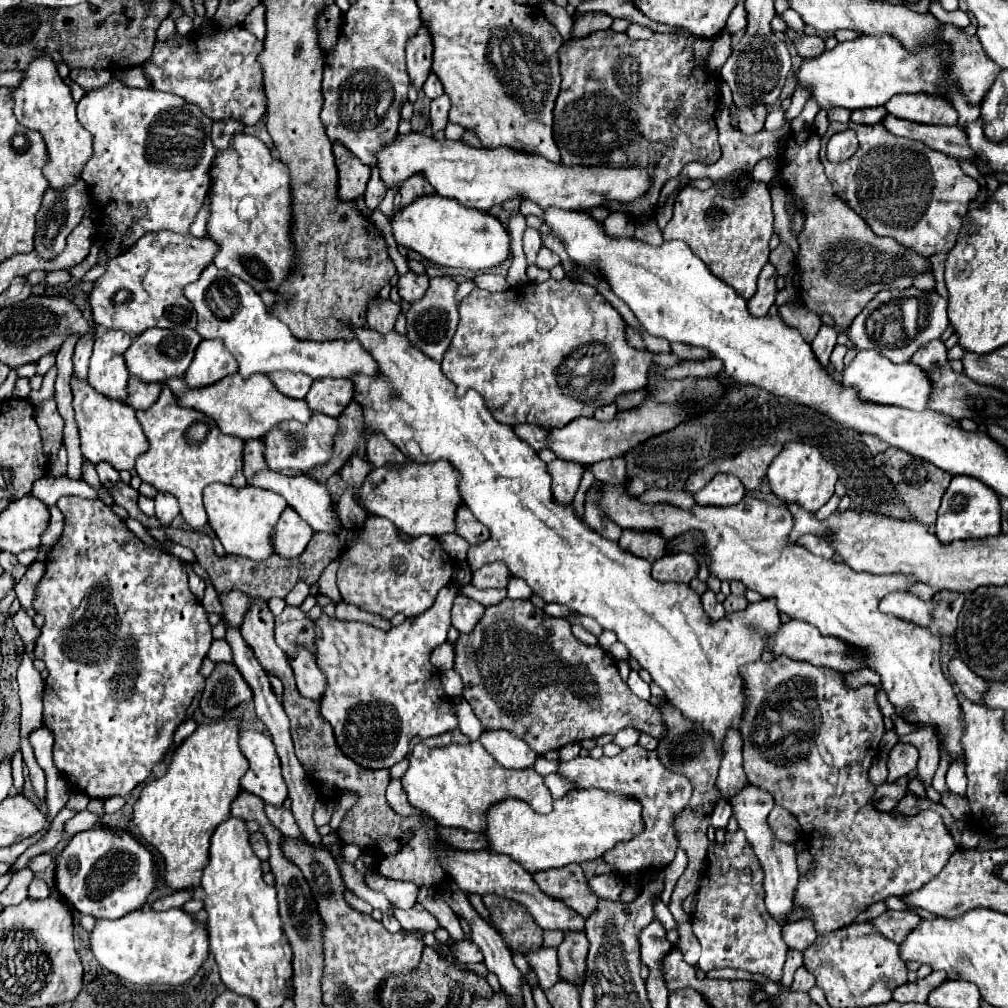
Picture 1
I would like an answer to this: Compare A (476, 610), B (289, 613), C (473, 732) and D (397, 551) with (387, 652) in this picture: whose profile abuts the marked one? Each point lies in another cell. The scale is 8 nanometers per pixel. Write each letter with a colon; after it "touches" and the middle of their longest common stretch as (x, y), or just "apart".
A: touches (451, 610)
B: touches (314, 637)
C: touches (455, 712)
D: touches (432, 604)

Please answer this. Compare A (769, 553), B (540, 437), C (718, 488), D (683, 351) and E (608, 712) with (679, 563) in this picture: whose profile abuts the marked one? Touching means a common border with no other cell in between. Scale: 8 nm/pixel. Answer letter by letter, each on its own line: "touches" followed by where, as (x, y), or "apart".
A: touches (682, 551)
B: apart
C: apart
D: apart
E: apart

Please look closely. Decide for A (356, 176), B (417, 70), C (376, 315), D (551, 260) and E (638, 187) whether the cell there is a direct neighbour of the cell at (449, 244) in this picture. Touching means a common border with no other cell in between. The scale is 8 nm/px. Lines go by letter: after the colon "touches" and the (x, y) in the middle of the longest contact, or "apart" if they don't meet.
A: apart
B: apart
C: apart
D: apart
E: touches (462, 204)

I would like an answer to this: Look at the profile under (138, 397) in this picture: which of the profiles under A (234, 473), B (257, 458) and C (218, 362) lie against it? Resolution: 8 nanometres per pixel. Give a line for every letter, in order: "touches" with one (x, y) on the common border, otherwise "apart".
A: touches (153, 403)
B: apart
C: apart

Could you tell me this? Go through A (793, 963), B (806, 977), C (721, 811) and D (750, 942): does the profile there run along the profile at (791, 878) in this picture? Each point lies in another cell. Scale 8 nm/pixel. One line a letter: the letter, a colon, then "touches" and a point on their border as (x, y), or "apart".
A: apart
B: apart
C: touches (730, 805)
D: touches (763, 877)

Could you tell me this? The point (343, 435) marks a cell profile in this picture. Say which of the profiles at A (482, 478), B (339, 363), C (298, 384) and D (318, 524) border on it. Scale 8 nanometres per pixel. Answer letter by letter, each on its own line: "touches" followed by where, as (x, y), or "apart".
A: touches (363, 415)
B: apart
C: apart
D: touches (314, 479)

